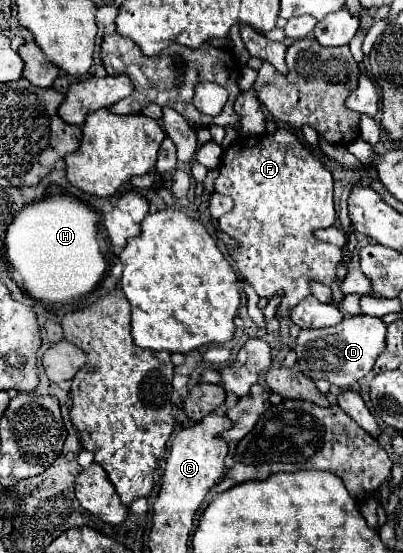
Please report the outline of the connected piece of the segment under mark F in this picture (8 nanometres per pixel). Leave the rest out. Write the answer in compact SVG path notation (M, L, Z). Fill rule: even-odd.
M279 128L273 134L263 136L243 136L237 138L223 154L219 166L219 178L215 182L215 192L227 194L233 198L235 206L229 214L217 220L219 228L233 236L239 242L239 248L231 252L231 258L237 264L237 270L253 284L255 292L261 298L271 298L277 290L283 290L285 296L281 300L279 310L291 310L303 298L311 294L309 282L317 280L329 286L335 278L335 264L341 260L341 248L321 242L313 236L319 228L329 228L335 222L333 208L333 176L327 166L317 158L317 154L303 144L287 128Z

